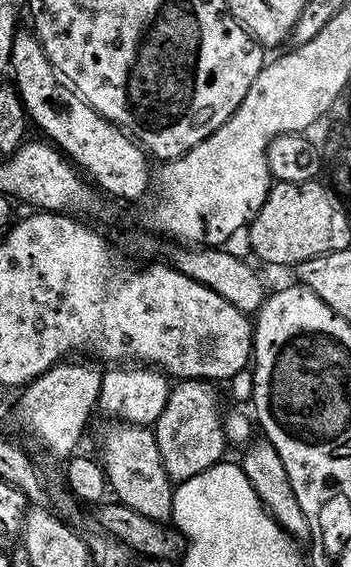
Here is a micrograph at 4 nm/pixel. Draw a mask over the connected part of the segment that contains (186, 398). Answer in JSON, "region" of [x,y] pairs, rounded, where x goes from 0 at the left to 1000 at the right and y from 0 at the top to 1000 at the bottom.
{"region":[[[527,668],[507,679],[490,688],[442,762],[470,827],[496,850],[513,852],[590,832],[604,820],[632,818],[647,776],[635,723],[618,716],[618,693],[607,688],[615,684],[584,668]]]}

